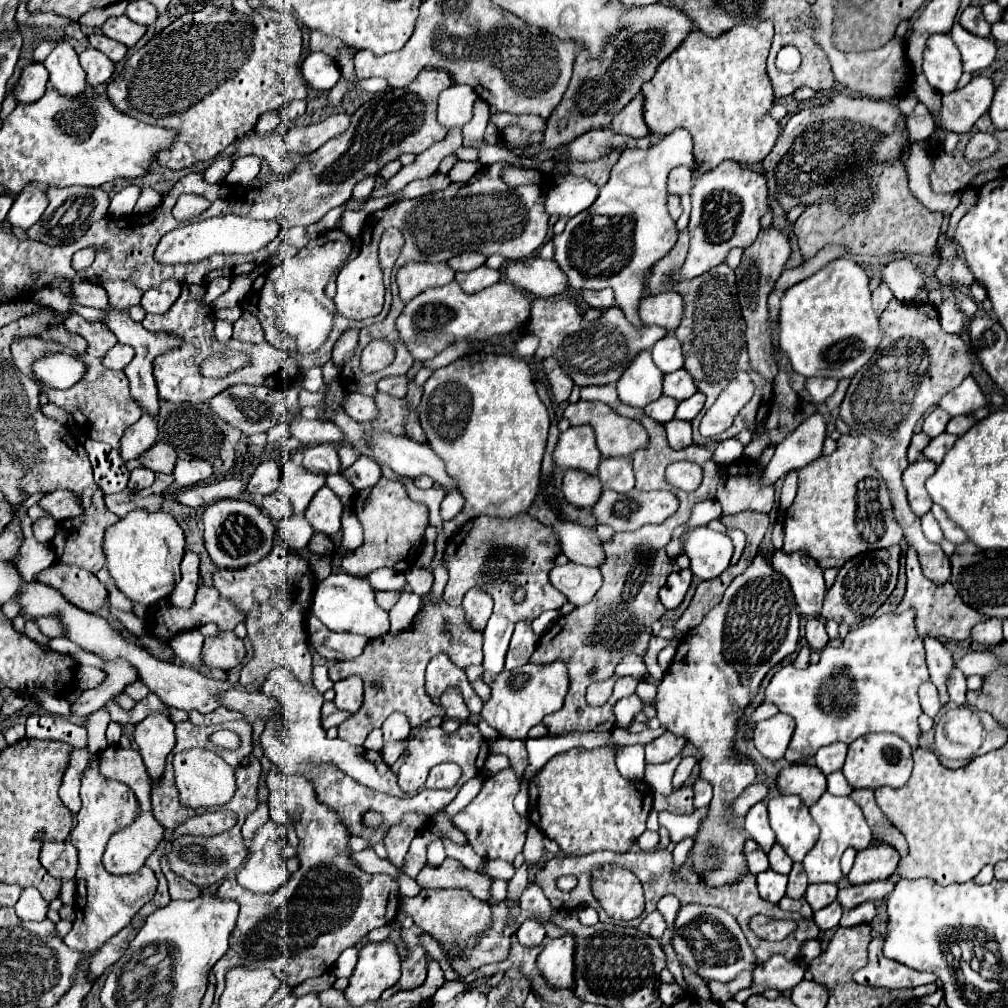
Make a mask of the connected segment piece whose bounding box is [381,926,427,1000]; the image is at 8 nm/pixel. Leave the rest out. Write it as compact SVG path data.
M415 926L409 928L409 930L401 930L399 932L399 936L401 936L405 948L407 948L407 956L401 962L401 978L399 978L399 982L395 986L387 988L381 994L383 1000L387 1000L397 990L411 990L411 988L417 988L417 986L421 986L425 982L425 978L427 978L425 954L427 952L425 952L425 948L419 942L419 932L421 930L415 928Z

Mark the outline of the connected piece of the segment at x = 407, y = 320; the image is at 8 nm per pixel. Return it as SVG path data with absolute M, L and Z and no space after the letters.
M453 280L447 286L431 288L407 302L401 316L397 318L397 332L413 360L423 362L435 358L447 346L461 340L485 342L491 338L507 336L513 328L529 320L529 312L529 296L523 290L517 290L511 282L497 282L477 294L465 294Z

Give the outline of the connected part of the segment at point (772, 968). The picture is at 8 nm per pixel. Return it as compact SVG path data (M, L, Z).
M773 954L767 962L757 966L757 978L749 988L743 988L735 994L735 1000L743 1002L747 996L763 992L767 988L779 988L779 990L791 990L795 984L803 980L805 966L799 960L787 960L779 954Z

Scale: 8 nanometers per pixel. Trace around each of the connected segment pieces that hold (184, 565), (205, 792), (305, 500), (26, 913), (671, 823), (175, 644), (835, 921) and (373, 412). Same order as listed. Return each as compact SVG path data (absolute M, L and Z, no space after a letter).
M185 552L181 562L181 582L177 582L175 590L169 596L169 602L175 608L191 608L195 602L197 588L199 588L199 556L193 552Z
M191 748L191 750L179 752L173 756L173 768L175 768L175 784L179 790L179 802L185 808L197 810L197 808L223 806L235 794L233 768L227 766L225 760L219 754L215 754L213 750Z
M291 459L282 463L281 471L281 482L277 491L285 490L295 514L303 514L315 492L325 486L325 476L307 472L303 466L297 466Z
M23 888L15 910L19 920L43 920L47 914L47 902L35 888Z
M709 806L699 808L690 815L675 815L671 814L669 810L663 810L663 812L659 812L659 824L669 830L671 842L677 844L687 836L695 836L701 820L707 815L708 808Z
M181 630L177 636L171 638L169 646L173 648L175 656L183 662L189 664L193 668L207 668L205 662L201 660L201 646L203 646L203 634L199 634L199 630Z
M833 902L833 904L817 910L813 920L815 920L815 924L819 926L819 930L831 930L831 928L837 928L837 926L839 926L841 912L843 912L843 908L841 908L837 902Z
M349 394L345 400L345 412L361 423L369 423L378 416L378 408L375 408L373 398L363 394Z

